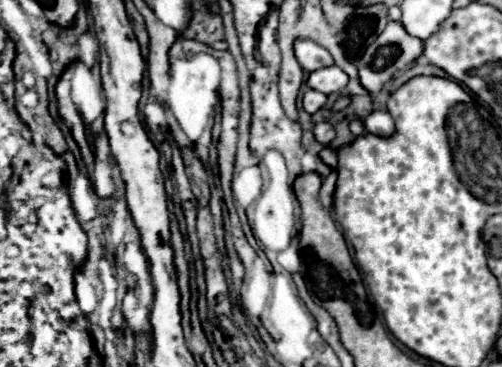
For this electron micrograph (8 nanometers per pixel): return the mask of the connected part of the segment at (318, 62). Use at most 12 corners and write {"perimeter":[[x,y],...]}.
{"perimeter":[[296,39],[296,59],[308,73],[330,67],[332,55],[310,39]]}

